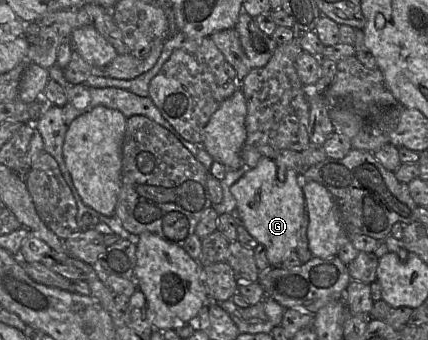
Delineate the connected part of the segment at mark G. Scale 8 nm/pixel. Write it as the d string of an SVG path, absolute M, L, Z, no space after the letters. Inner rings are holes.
M262 157L231 186L236 201L235 211L242 225L265 248L272 267L280 267L297 247L298 233L306 214L304 194L297 177L295 170L279 165L272 158Z

